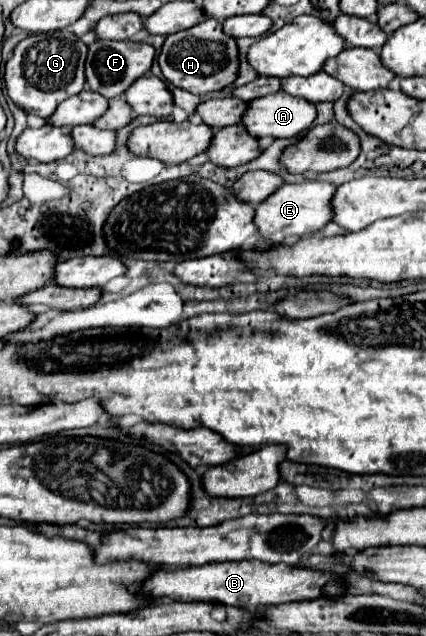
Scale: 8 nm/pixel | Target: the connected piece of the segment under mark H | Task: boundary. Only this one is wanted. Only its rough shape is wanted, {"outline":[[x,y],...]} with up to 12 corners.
{"outline":[[219,20],[167,36],[163,76],[191,94],[239,74],[239,48]]}

